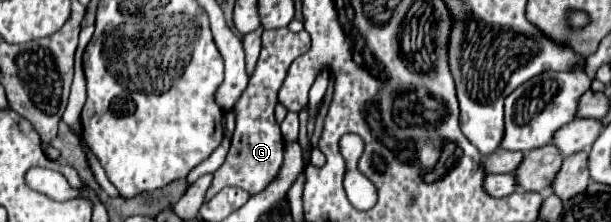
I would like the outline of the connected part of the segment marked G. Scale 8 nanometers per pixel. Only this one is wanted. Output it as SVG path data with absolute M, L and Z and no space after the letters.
M287 28L263 30L263 48L261 48L257 68L253 76L249 78L249 86L245 88L241 98L231 108L237 118L237 128L231 140L227 160L215 172L213 184L209 186L205 194L205 202L209 202L225 186L239 186L253 196L253 194L263 192L277 178L281 164L283 164L283 152L285 152L285 140L275 120L277 92L287 76L289 64L297 56L309 52L309 48L311 48L311 36L307 34L307 30L301 30L297 34Z

